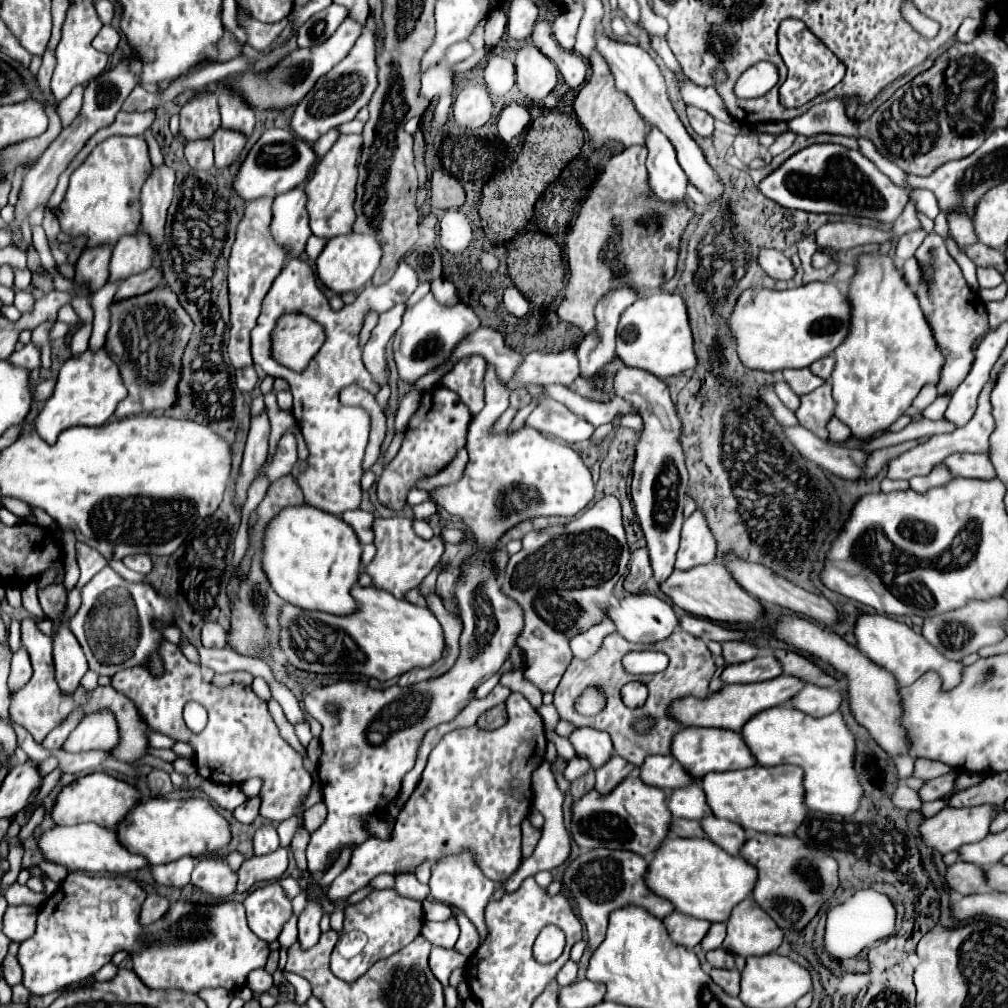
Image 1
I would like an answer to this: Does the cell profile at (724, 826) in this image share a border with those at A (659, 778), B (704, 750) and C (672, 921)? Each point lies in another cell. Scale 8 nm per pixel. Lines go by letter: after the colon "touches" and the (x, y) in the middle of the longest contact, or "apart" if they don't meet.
A: apart
B: apart
C: apart

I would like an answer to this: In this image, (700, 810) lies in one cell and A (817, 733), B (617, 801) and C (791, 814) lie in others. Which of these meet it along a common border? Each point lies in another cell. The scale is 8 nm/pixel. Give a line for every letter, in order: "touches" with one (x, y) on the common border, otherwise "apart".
A: apart
B: touches (667, 806)
C: touches (706, 797)

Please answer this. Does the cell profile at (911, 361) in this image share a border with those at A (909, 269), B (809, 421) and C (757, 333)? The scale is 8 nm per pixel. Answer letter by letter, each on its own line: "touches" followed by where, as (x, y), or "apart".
A: touches (905, 278)
B: touches (833, 397)
C: touches (848, 323)

